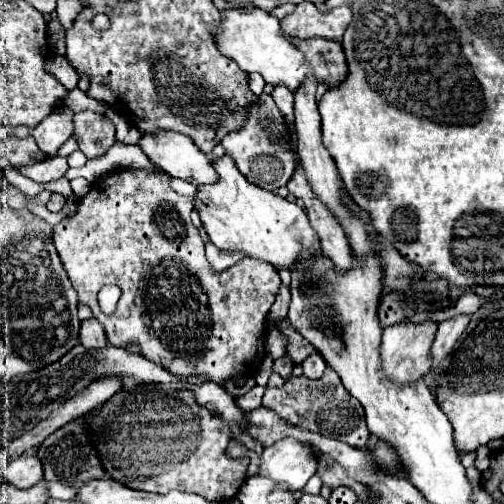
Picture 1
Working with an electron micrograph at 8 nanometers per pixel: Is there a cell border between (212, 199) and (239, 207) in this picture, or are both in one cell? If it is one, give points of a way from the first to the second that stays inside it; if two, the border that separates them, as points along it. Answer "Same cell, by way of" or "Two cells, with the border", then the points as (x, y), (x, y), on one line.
Same cell, by way of (226, 201)

